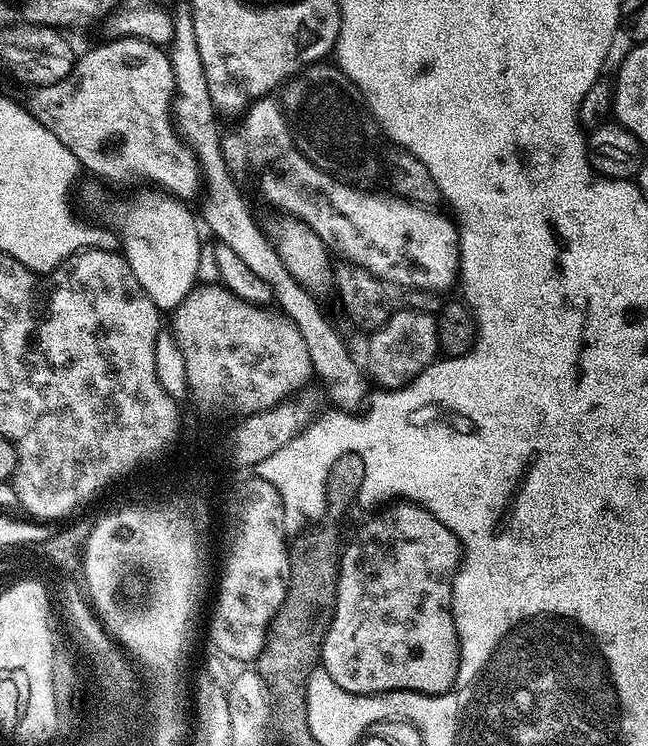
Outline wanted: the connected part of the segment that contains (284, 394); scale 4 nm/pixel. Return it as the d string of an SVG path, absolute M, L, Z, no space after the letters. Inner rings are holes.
M223 286L215 287L193 288L188 297L171 313L176 348L184 359L184 372L188 375L189 382L200 392L225 396L233 404L231 407L237 413L242 412L241 414L265 412L281 400L287 400L293 394L299 393L303 389L300 387L308 379L313 379L314 373L310 350L306 350L306 342L296 325L281 315L268 313L265 307L239 300Z

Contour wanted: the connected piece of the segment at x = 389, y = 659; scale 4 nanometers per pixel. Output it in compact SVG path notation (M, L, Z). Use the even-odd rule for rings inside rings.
M392 502L381 507L377 516L372 516L360 528L360 533L352 540L348 549L343 549L338 560L336 578L336 608L332 612L332 621L328 633L324 635L324 645L320 647L322 667L342 686L342 690L356 695L378 695L386 691L418 691L427 696L437 696L448 692L456 685L456 675L460 665L460 639L456 633L456 623L452 617L452 583L462 564L462 545L458 537L450 531L437 516L428 511L423 504L411 502Z

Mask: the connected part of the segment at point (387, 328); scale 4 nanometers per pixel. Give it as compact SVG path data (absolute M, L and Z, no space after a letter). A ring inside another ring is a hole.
M404 306L401 309L401 312L393 311L387 322L369 335L372 337L368 340L367 367L371 379L376 379L380 383L377 385L384 390L410 383L419 372L434 363L441 351L437 317L431 312L419 312L417 308Z

